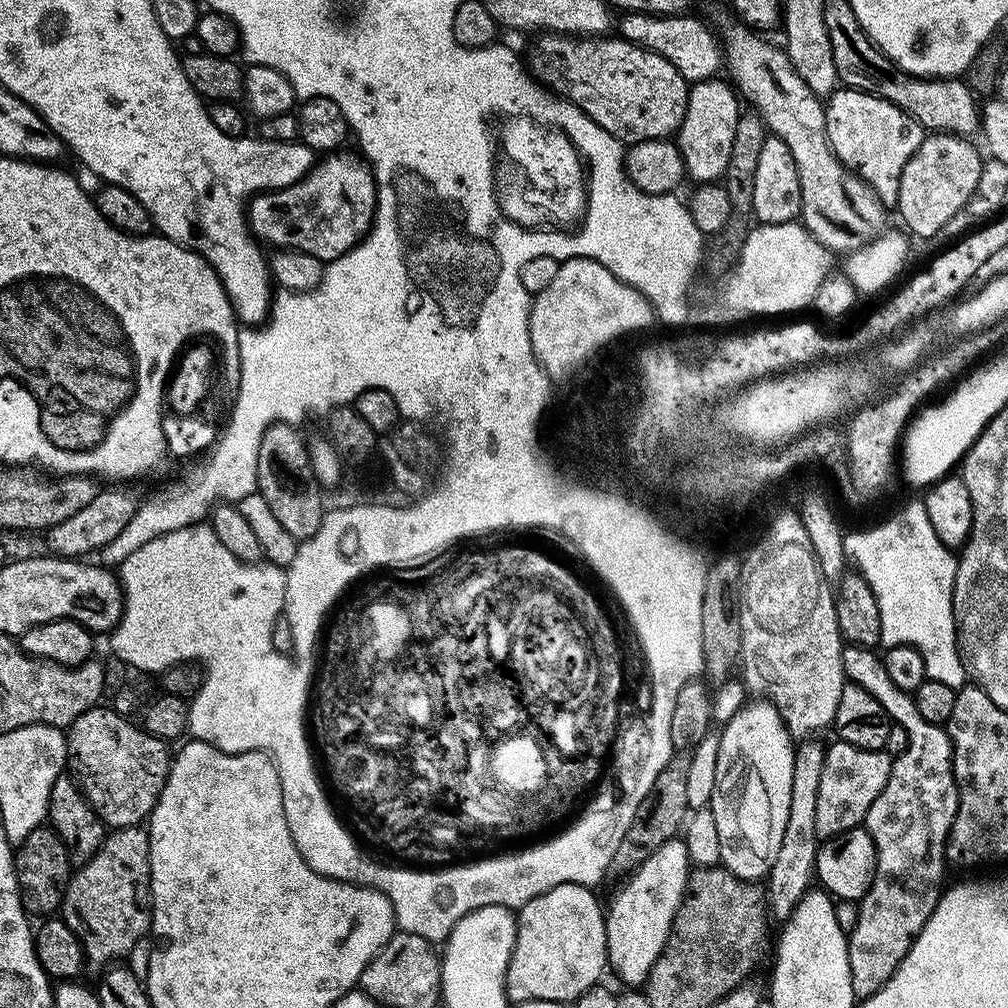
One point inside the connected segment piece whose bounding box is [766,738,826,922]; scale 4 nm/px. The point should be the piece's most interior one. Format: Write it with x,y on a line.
792,874

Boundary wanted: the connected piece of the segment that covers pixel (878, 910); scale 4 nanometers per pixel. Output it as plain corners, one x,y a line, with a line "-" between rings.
845,643
841,650
841,662
847,683
862,686
866,694
874,694
874,698
882,701
887,701
888,695
892,695
890,719
893,724
901,724
909,735
909,744
905,752
893,759
890,778
886,786
882,786
882,794
874,798
863,822
863,827
867,828
870,838
874,838
876,877
872,880
870,890
858,902
858,922
848,933
850,982
854,986
857,1001
861,1001
867,996
873,996
896,973
897,966
902,962
902,958
906,958
917,934
926,926
930,914
934,914
942,891
940,879
944,876
944,868
946,869
948,833
951,832
956,817
960,792
956,788
952,743
948,737
947,727
926,722
926,718
918,714
913,693
893,688
890,674
886,674
881,653
871,647

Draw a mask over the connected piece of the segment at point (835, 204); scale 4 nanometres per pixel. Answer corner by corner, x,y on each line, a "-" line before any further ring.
732,22
732,25
725,30
724,36
722,32
722,52
726,57
726,68
732,71
731,83
747,103
748,100
752,103
749,105
764,120
767,131
773,136
782,138
782,142
786,142
786,146
790,146
790,155
794,157
794,166
798,166
798,182
802,190
800,216
803,227
811,234
816,243
821,244
833,254
855,252
863,244
875,240
881,232
885,231
887,224
884,223
887,222
889,213
881,204
880,199
872,193
870,186
864,183
856,173
844,167
844,163
834,155
832,148
828,145
826,114
824,113
825,101
813,93
810,86
798,76
785,49
767,44
760,36
763,35
757,34
747,24
739,22

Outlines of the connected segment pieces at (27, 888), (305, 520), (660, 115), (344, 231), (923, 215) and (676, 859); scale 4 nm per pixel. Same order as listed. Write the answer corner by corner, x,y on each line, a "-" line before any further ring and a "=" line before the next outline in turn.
50,826
35,828
30,830
30,834
26,834
26,838
15,849
15,853
18,886
24,911
32,918
48,918
59,913
68,880
74,871
72,857
68,855
68,848
60,835
=
272,424
264,431
264,441
258,450
258,474
256,486
262,498
270,505
270,510
282,522
285,530
296,541
310,539
322,524
326,505
322,485
316,480
312,469
312,454
309,445
290,424
=
559,34
541,35
541,40
532,48
532,64
536,67
535,79
557,97
576,105
602,130
614,134
625,145
631,146
643,140
662,140
671,137
679,129
686,114
689,81
682,78
666,58
657,52
646,52
626,39
576,38
=
337,150
331,154
325,155
324,160
321,162
313,163
312,167
307,169
305,175
300,179
295,180
292,184
287,184
286,187
279,190
265,190
259,194
253,195
248,201
248,207
246,209
248,213
248,226
252,230
253,236
257,241
263,242
265,245
273,244
271,247
276,250
295,250
297,252
305,252
310,254
314,258
325,262
331,262
336,260
342,254
346,254
353,248
355,244
359,244
361,240
367,236
369,230
372,228
372,219
376,217
376,178
375,175
367,163
359,155
351,156
350,153
344,152
345,150
=
929,133
925,135
922,146
903,167
896,210
918,237
937,237
950,217
963,208
972,196
984,163
972,143
967,137
=
670,839
664,845
649,851
645,860
633,869
624,881
625,884
613,894
612,901
606,904
604,929
608,943
607,967
611,971
616,971
616,976
622,983
628,984
624,986
643,986
648,980
654,962
662,954
674,914
680,911
684,893
690,888
690,861
683,839

